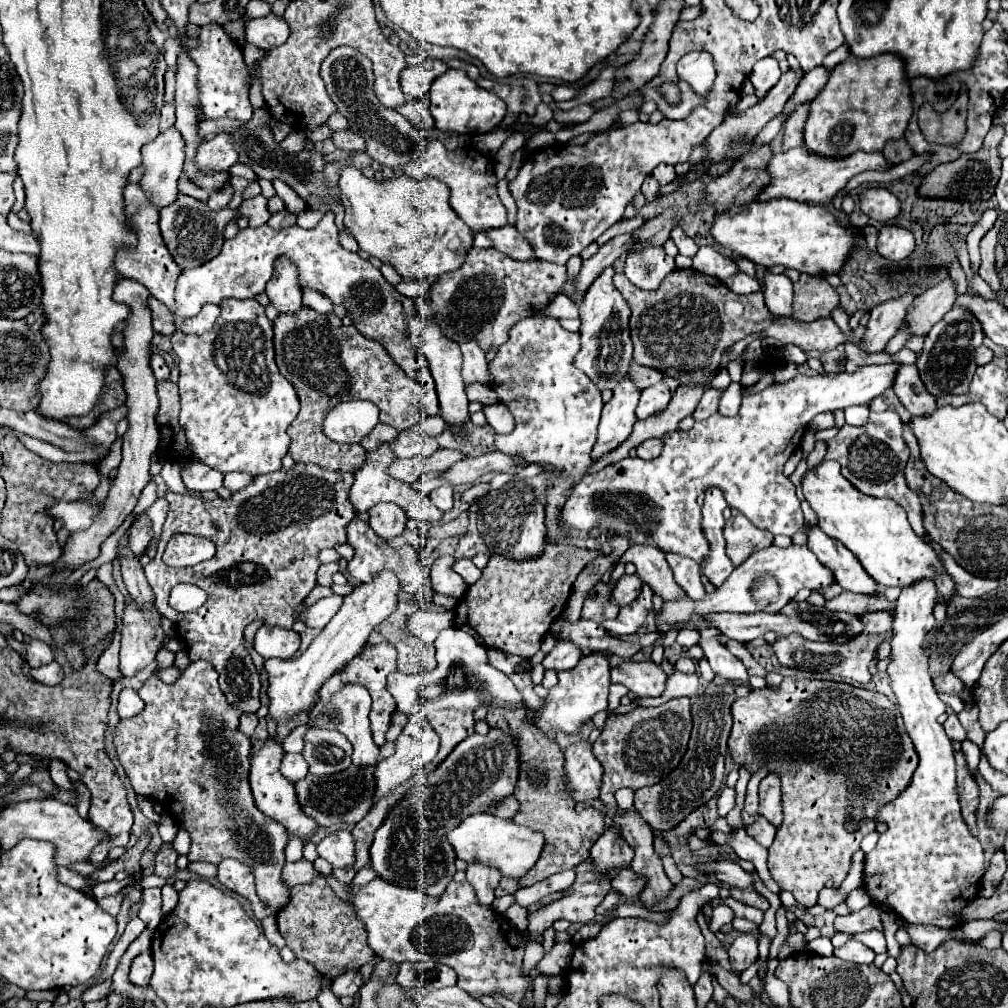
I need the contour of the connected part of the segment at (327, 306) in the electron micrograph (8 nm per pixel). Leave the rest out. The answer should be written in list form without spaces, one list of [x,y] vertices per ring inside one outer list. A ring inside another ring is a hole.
[[[306,289],[302,293],[304,293],[304,307],[308,307],[308,309],[312,309],[316,313],[330,313],[332,311],[334,305],[324,295],[318,295],[318,293],[310,291],[310,289]]]

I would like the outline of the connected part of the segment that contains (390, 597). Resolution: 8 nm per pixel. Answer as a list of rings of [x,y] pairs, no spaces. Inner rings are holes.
[[[382,571],[378,577],[374,577],[374,581],[356,587],[350,595],[344,597],[338,613],[332,617],[332,621],[322,629],[322,633],[312,641],[312,645],[298,659],[266,661],[264,667],[268,671],[268,683],[270,683],[268,685],[268,697],[270,697],[268,715],[276,721],[292,719],[296,713],[304,711],[306,707],[312,707],[322,683],[328,677],[332,677],[336,669],[340,669],[344,663],[356,657],[364,649],[370,631],[396,609],[398,591],[400,591],[400,581],[396,579],[396,575],[390,571]]]

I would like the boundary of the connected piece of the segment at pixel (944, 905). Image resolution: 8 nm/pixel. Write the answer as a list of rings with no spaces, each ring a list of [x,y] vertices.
[[[928,579],[902,589],[896,601],[888,677],[920,763],[904,793],[874,815],[874,823],[886,823],[888,831],[880,835],[878,845],[864,857],[864,887],[878,907],[896,913],[908,923],[954,929],[960,925],[958,913],[978,897],[986,865],[982,845],[970,835],[960,813],[952,741],[936,721],[946,711],[946,705],[932,687],[928,653],[924,651],[924,637],[934,627],[934,605],[936,585]]]

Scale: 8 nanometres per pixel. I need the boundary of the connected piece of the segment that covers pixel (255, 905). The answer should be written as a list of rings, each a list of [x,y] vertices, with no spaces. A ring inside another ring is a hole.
[[[234,859],[222,861],[222,865],[218,865],[218,881],[224,887],[228,887],[230,891],[246,897],[250,901],[254,917],[258,921],[262,921],[268,915],[274,915],[274,911],[268,905],[262,905],[262,901],[258,899],[258,895],[254,891],[254,875],[246,865],[242,865]]]

